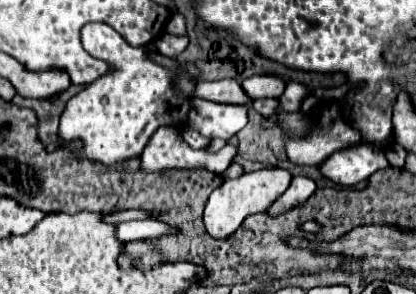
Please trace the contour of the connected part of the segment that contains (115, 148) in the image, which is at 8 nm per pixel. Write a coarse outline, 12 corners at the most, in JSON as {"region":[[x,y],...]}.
{"region":[[101,23],[81,29],[111,69],[69,99],[63,143],[115,165],[175,125],[193,149],[189,103],[166,69]]}

